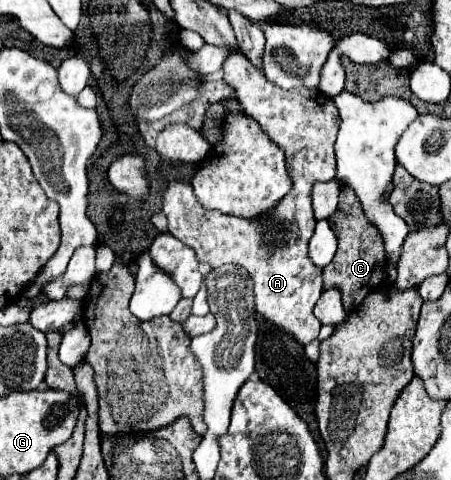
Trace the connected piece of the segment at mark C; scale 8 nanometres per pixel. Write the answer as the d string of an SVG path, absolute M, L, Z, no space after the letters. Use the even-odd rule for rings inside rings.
M341 188L339 206L329 218L329 224L337 236L339 248L333 260L323 268L323 290L337 288L343 296L345 310L353 312L361 306L365 296L371 290L375 290L385 278L387 260L383 254L383 240L379 238L379 232L375 230L375 226L371 226L367 218L363 218L363 210L359 210L359 200L347 188Z

